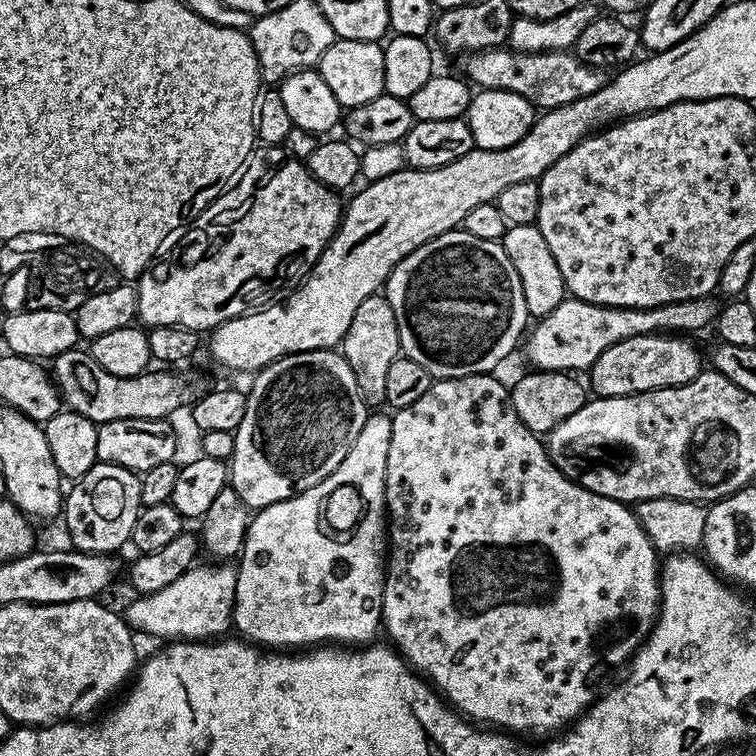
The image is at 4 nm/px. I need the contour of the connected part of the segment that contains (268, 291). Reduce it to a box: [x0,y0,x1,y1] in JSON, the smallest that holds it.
[135,158,342,334]

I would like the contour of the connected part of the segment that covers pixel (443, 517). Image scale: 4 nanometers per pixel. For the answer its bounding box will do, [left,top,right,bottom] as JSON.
[382,374,660,738]

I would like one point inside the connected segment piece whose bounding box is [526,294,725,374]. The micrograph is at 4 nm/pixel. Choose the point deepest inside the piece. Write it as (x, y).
(570, 338)

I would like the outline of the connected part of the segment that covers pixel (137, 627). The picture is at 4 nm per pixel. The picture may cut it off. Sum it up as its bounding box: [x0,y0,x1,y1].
[126,562,236,642]

